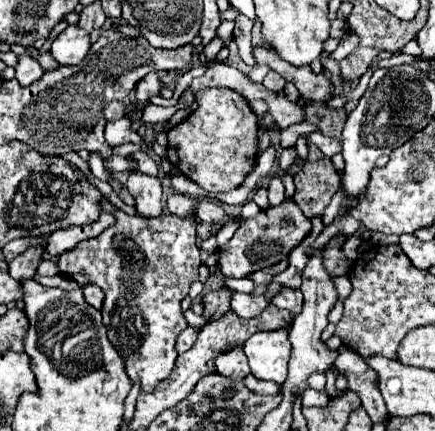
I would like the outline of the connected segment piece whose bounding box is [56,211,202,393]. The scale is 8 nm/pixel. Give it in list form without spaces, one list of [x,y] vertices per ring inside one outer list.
[[[124,211],[116,213],[116,223],[102,231],[98,237],[78,243],[74,249],[58,255],[58,269],[62,275],[74,279],[80,285],[94,283],[104,291],[102,321],[108,329],[108,339],[114,349],[120,353],[126,373],[132,375],[132,381],[140,383],[142,393],[152,393],[160,381],[164,381],[176,363],[176,339],[182,329],[188,327],[180,301],[188,295],[190,285],[198,279],[200,267],[200,247],[196,237],[196,219],[194,217],[142,217],[126,215]]]

